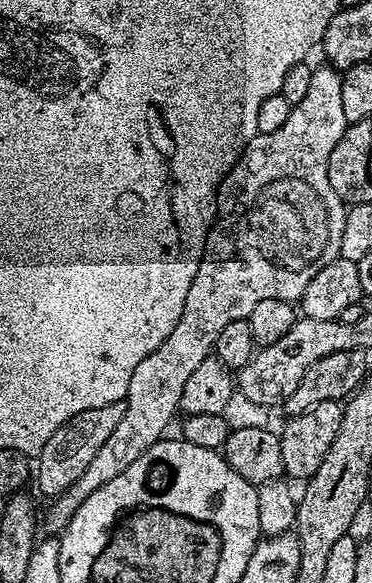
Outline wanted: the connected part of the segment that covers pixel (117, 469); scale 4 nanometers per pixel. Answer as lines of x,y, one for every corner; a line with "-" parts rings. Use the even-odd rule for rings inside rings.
331,64
323,65
313,69
306,100
300,100
292,107
290,116
286,116
286,124
274,132
257,132
240,159
220,181
220,190
216,193
216,221
208,231
198,276
194,276
194,284
190,284
190,293
186,295
186,308
182,308
182,316
178,324
174,324
170,336
166,336
159,348
150,352
150,356
146,356
146,360
134,368
128,397
124,402
124,415
118,428
114,428
106,444
102,444
102,449
94,455
94,460
90,460
86,472
74,480
72,487
51,499
52,507
45,512
44,518
42,514
45,535
56,536
63,532
74,512
78,512
88,497
98,492
102,484
110,484
114,476
122,476
122,472
126,472
126,468
130,468
130,464
134,464
134,460
138,460
146,448
169,433
168,425
180,410
182,388
186,388
186,380
190,380
194,368
198,368
198,364
202,364
202,360
213,353
218,335
222,333
222,328
226,328
226,324
248,318
255,306
262,304
262,300
299,303
306,292
306,284
310,284
310,280
314,280
314,276
318,276
326,264
340,257
346,203
338,196
338,192
334,192
334,188
330,188
328,161
330,152
334,152
334,144
342,140
350,124
342,108
342,73

